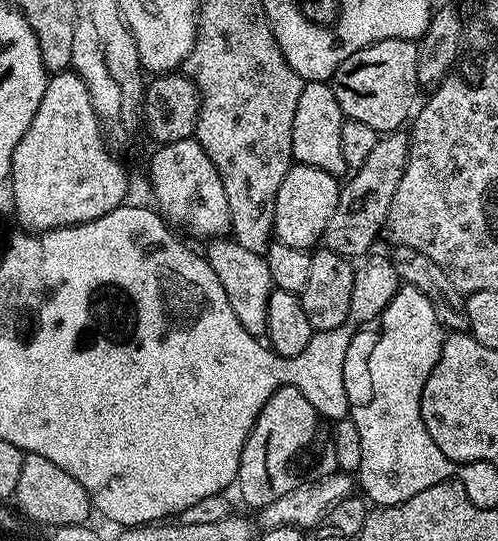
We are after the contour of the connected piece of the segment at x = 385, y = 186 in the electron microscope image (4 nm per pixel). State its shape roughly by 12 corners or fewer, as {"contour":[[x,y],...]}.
{"contour":[[409,133],[378,136],[341,185],[324,248],[350,259],[386,228]]}

